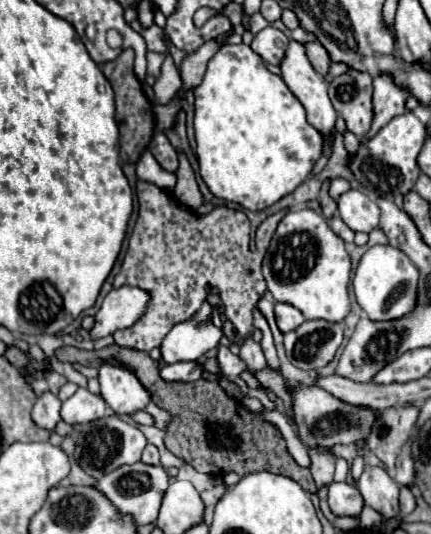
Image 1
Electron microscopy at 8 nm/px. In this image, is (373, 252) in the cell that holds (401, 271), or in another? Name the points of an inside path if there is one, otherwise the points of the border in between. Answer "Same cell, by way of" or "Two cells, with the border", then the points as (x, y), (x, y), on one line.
Same cell, by way of (387, 266)

